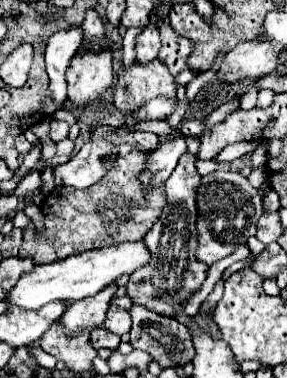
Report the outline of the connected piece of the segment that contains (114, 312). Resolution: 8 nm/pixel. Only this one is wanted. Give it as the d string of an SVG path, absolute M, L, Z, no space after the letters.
M111 304L109 310L107 310L107 318L105 318L103 326L109 328L113 334L123 336L123 334L127 334L131 330L131 316L123 308Z

